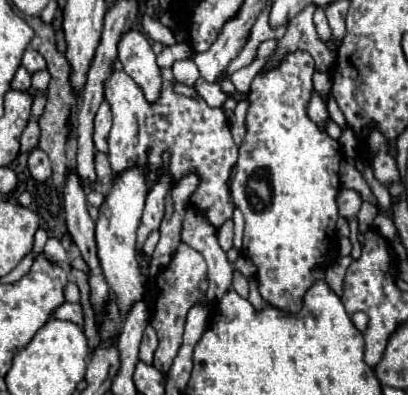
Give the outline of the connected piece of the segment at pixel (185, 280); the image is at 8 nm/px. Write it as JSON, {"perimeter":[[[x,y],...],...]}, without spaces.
{"perimeter":[[[180,243],[180,247],[174,253],[174,259],[170,259],[168,267],[162,269],[162,273],[158,273],[156,285],[158,285],[158,297],[156,297],[156,303],[152,307],[150,325],[156,329],[160,343],[158,343],[158,349],[154,351],[154,363],[152,365],[156,369],[160,369],[162,373],[168,373],[168,369],[172,367],[172,361],[180,349],[180,343],[182,343],[186,313],[194,303],[198,303],[204,297],[204,293],[208,289],[204,257],[198,251],[194,251],[192,247],[188,247],[186,243]]]}

